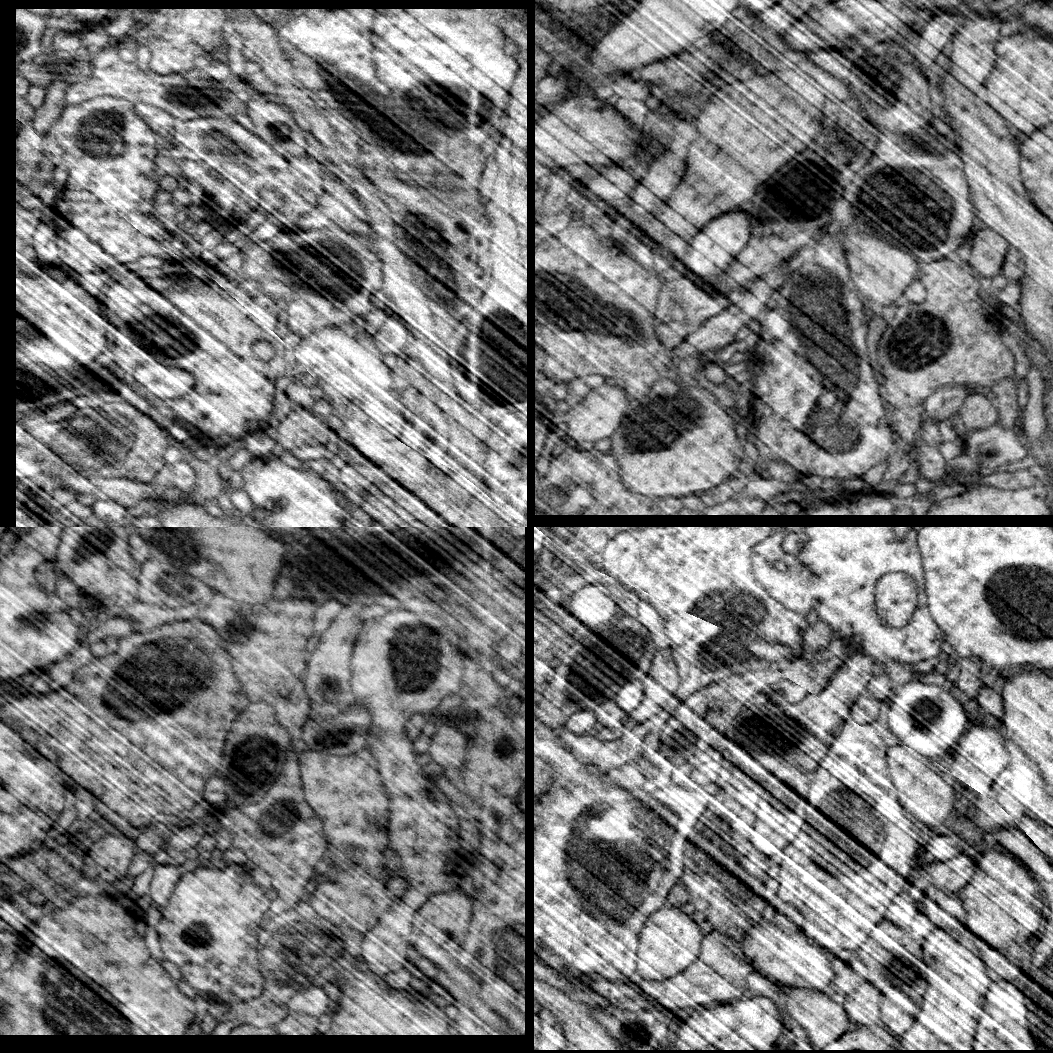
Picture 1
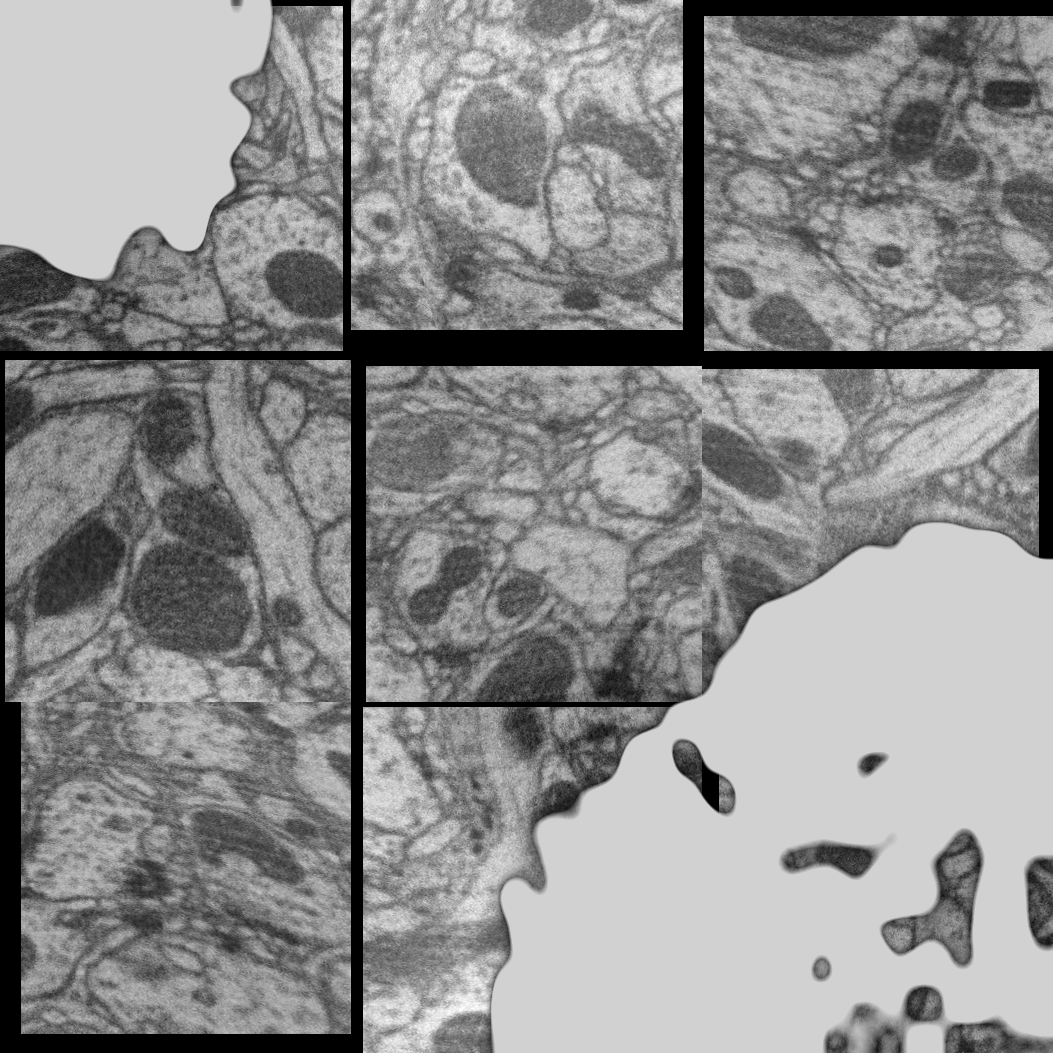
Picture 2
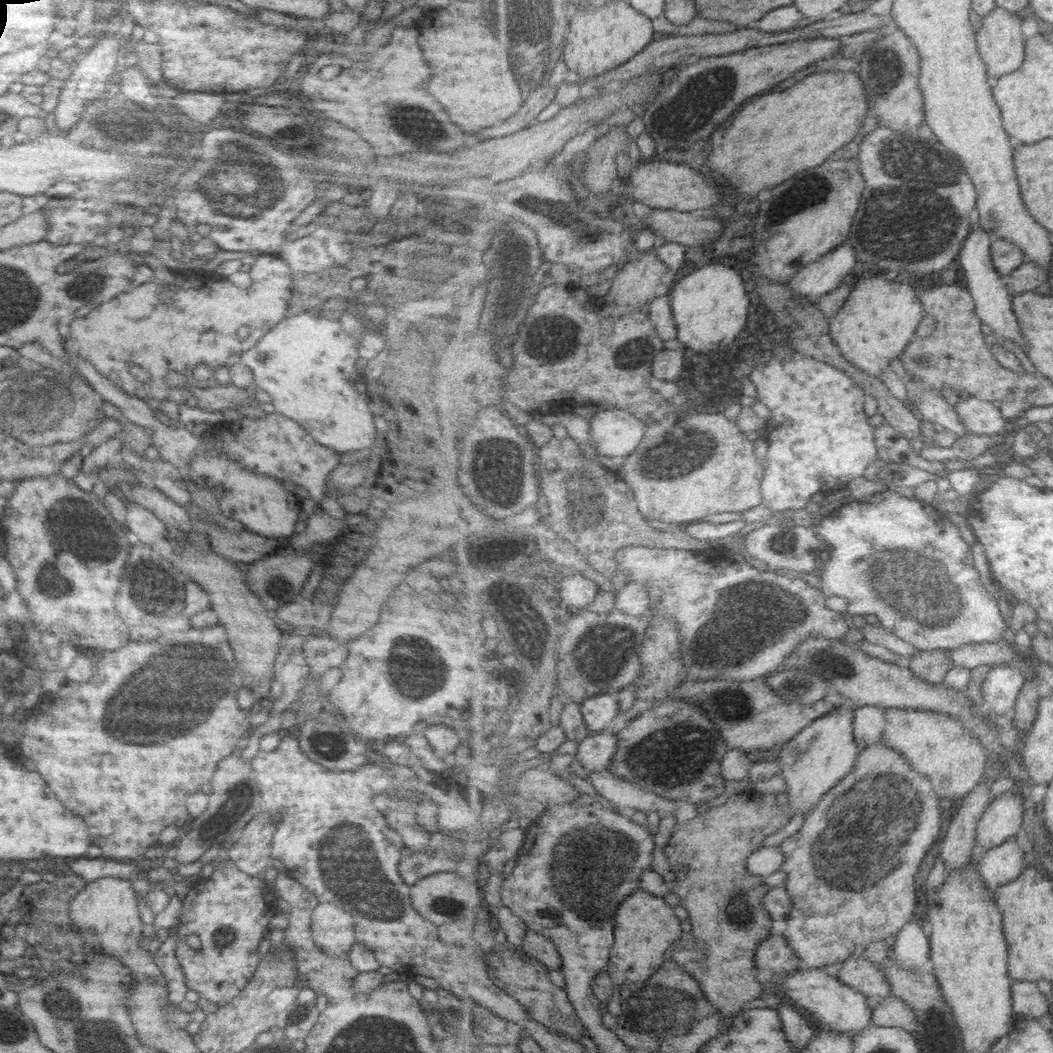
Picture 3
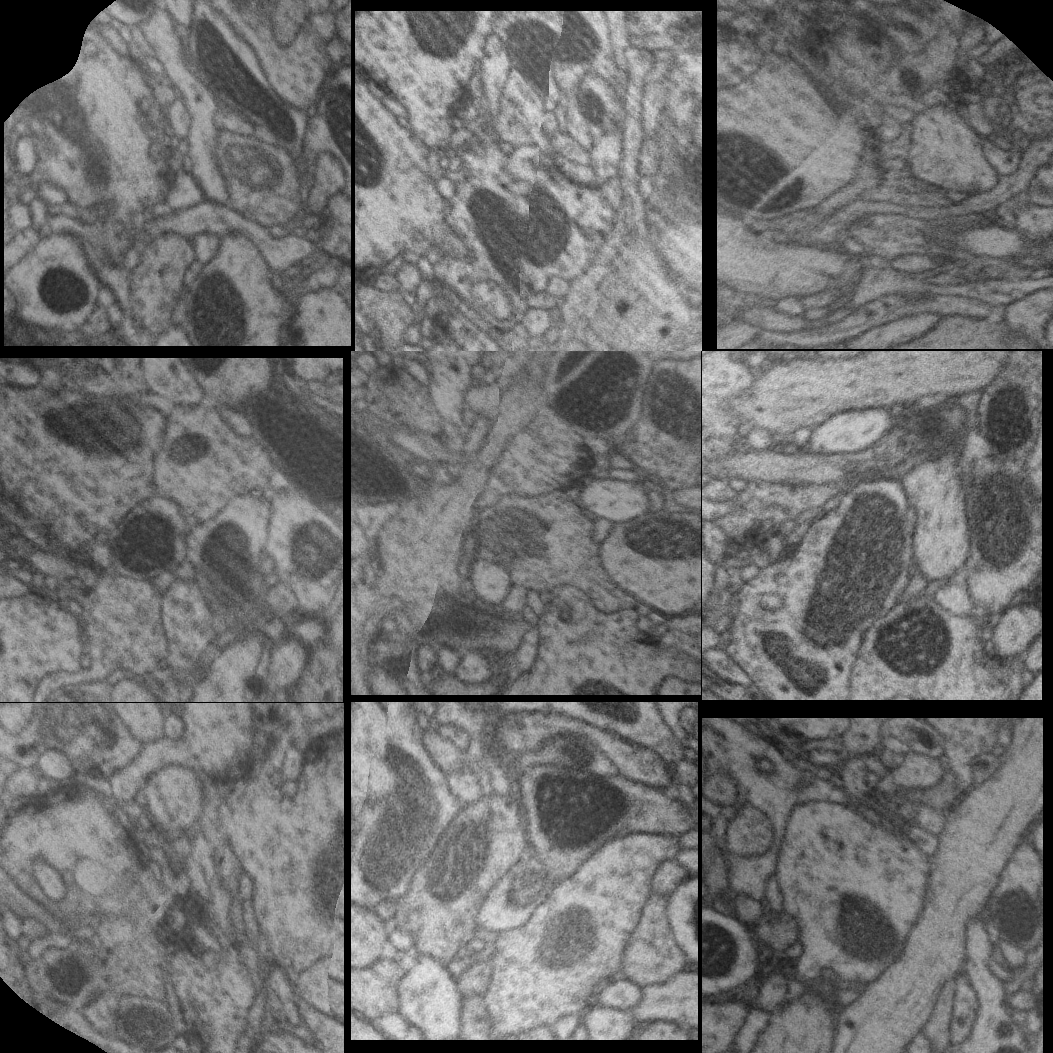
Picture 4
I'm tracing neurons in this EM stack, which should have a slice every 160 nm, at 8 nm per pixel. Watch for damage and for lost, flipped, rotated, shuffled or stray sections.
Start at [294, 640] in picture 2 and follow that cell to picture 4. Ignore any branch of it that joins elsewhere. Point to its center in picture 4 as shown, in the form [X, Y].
[1016, 631]

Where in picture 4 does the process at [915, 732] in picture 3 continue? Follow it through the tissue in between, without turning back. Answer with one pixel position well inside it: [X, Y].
[653, 958]

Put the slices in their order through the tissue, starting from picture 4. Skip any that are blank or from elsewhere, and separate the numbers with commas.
4, 1, 2, 3

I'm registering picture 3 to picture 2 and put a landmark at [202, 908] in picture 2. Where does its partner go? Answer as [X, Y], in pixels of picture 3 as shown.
[191, 242]

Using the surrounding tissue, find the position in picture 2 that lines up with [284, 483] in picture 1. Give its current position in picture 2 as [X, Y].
[638, 458]

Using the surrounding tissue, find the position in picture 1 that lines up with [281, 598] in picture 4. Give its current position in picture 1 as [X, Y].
[405, 713]

